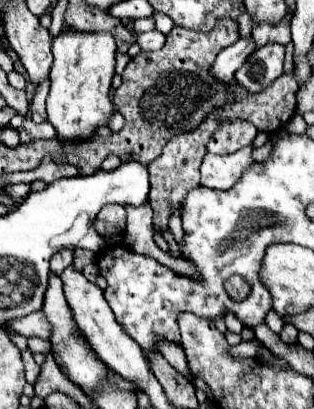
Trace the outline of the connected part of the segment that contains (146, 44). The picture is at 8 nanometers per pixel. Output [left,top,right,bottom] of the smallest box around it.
[136,30,165,50]

